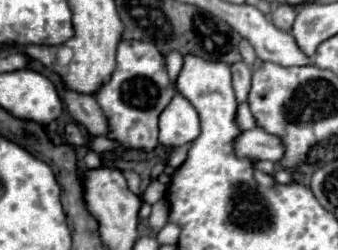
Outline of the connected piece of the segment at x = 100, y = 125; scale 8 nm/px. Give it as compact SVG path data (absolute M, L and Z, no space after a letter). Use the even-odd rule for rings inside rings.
M66 89L64 91L64 103L68 107L70 117L76 123L84 125L90 135L104 135L106 133L106 129L108 129L106 117L92 95L84 95L84 93Z

